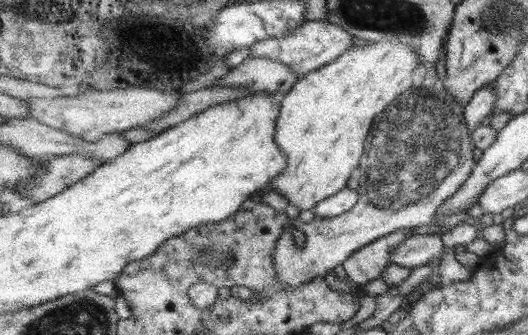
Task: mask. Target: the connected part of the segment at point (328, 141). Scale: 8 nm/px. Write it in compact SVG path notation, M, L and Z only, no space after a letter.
M404 40L377 41L366 46L354 46L328 66L301 76L283 100L278 123L278 144L290 155L289 169L272 183L291 205L300 209L316 209L324 200L348 187L356 169L366 156L366 143L377 118L414 87L414 71L422 65L418 52Z

